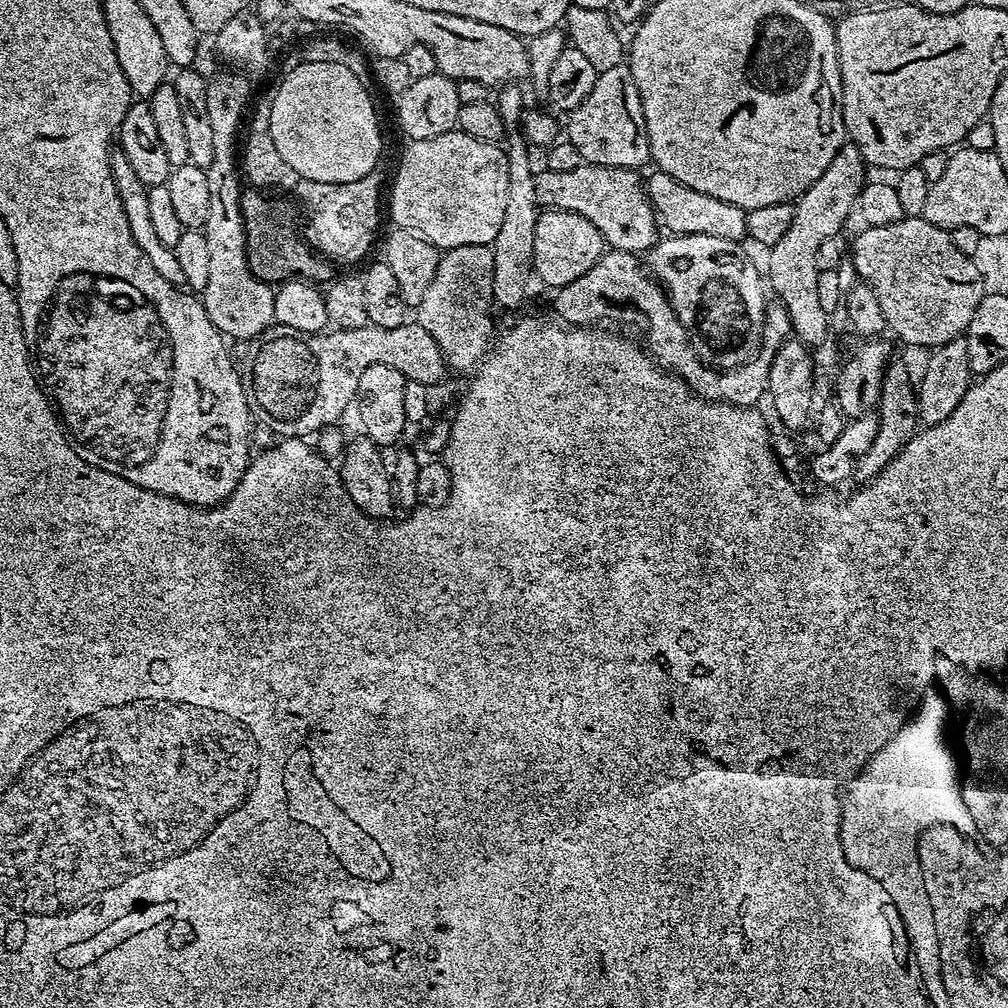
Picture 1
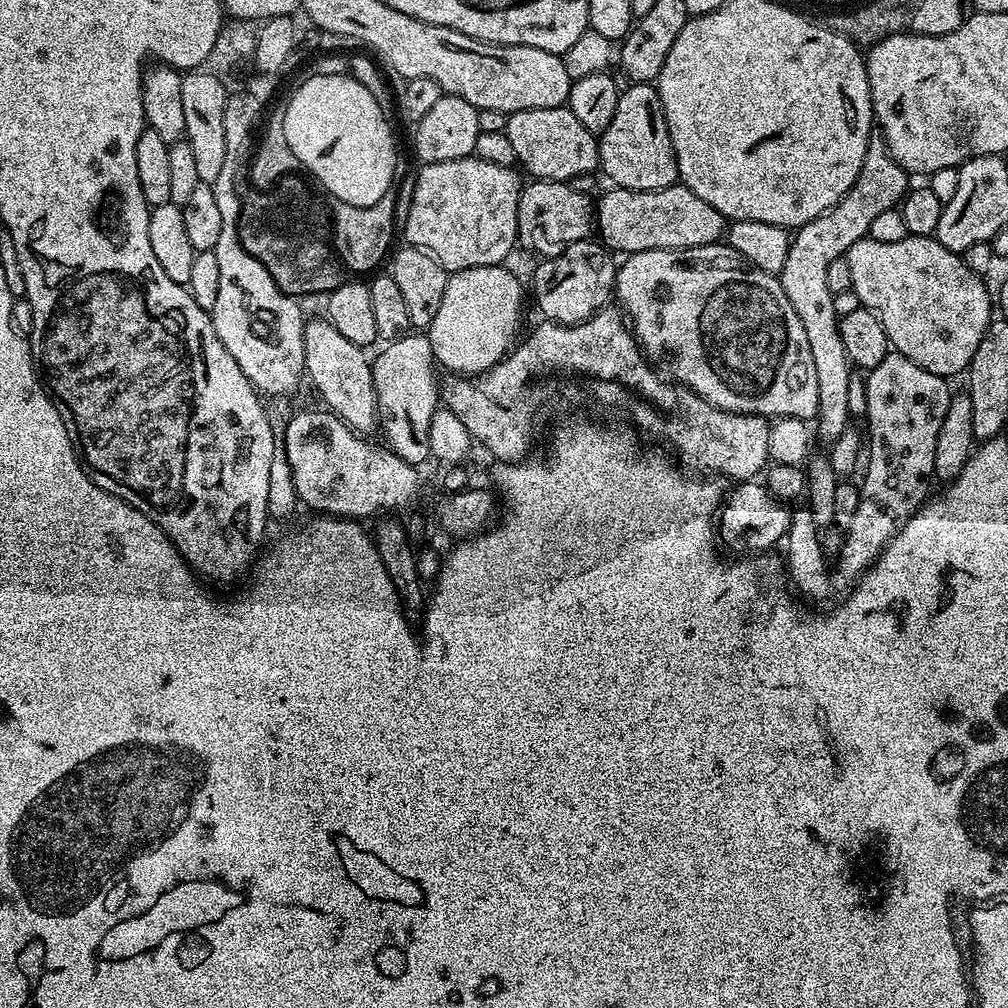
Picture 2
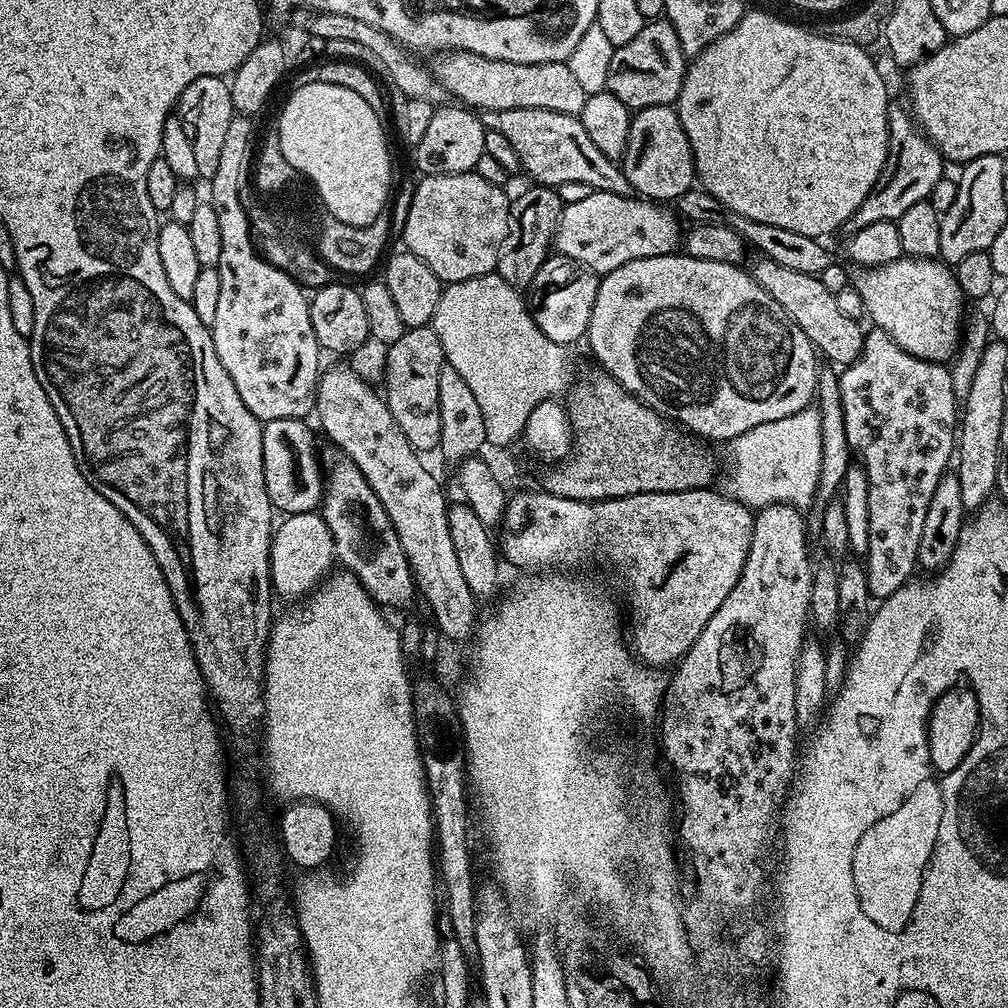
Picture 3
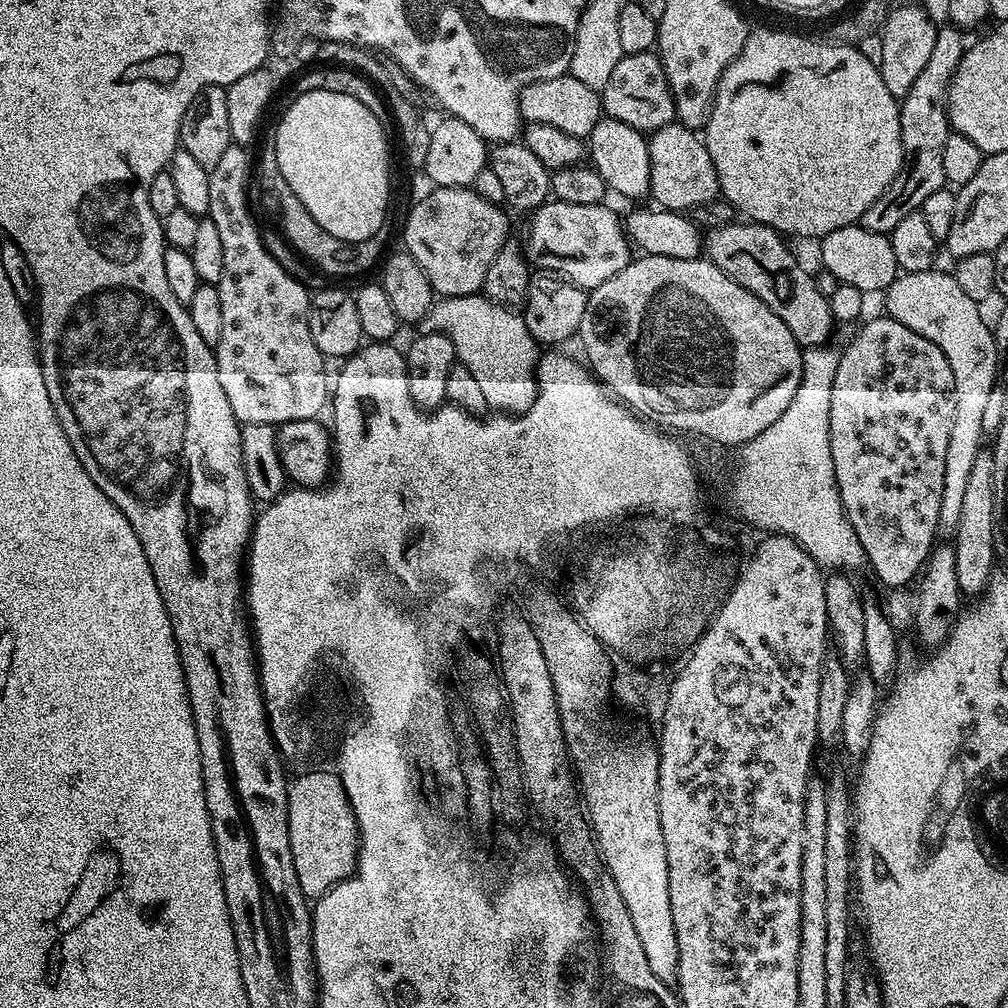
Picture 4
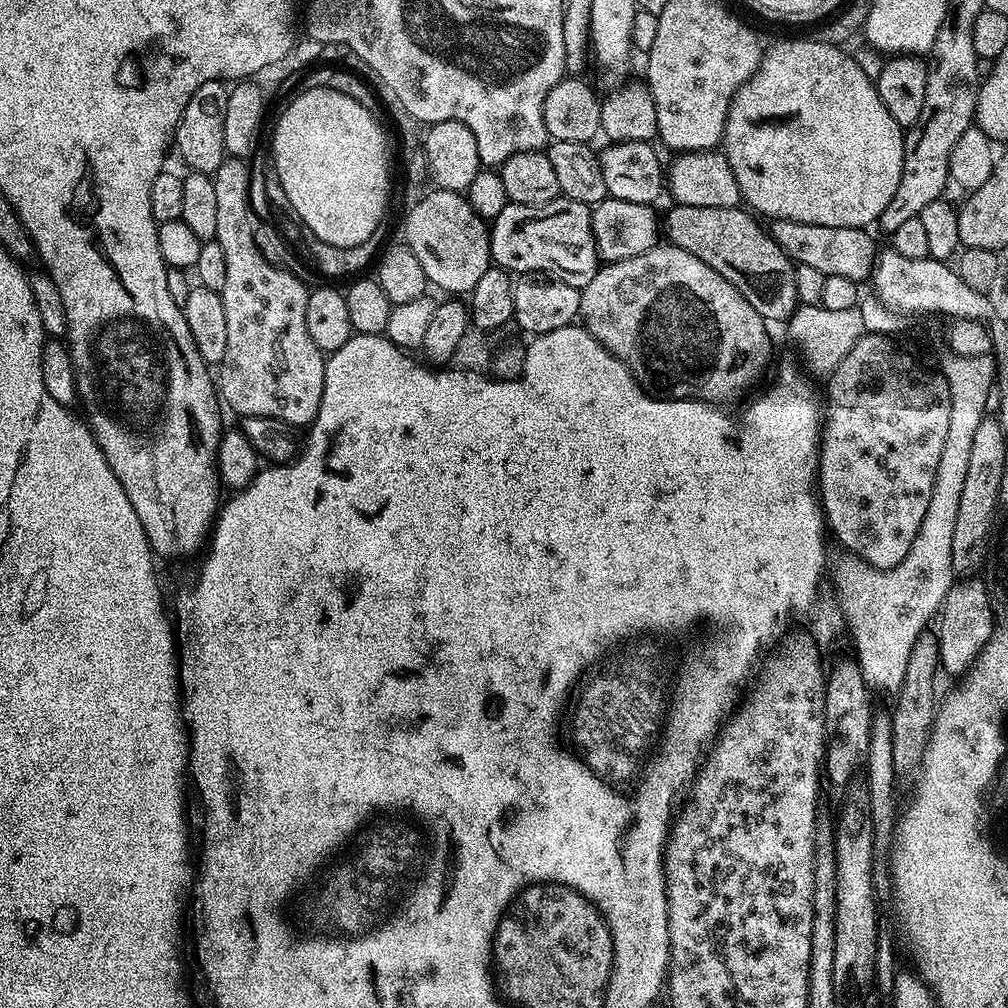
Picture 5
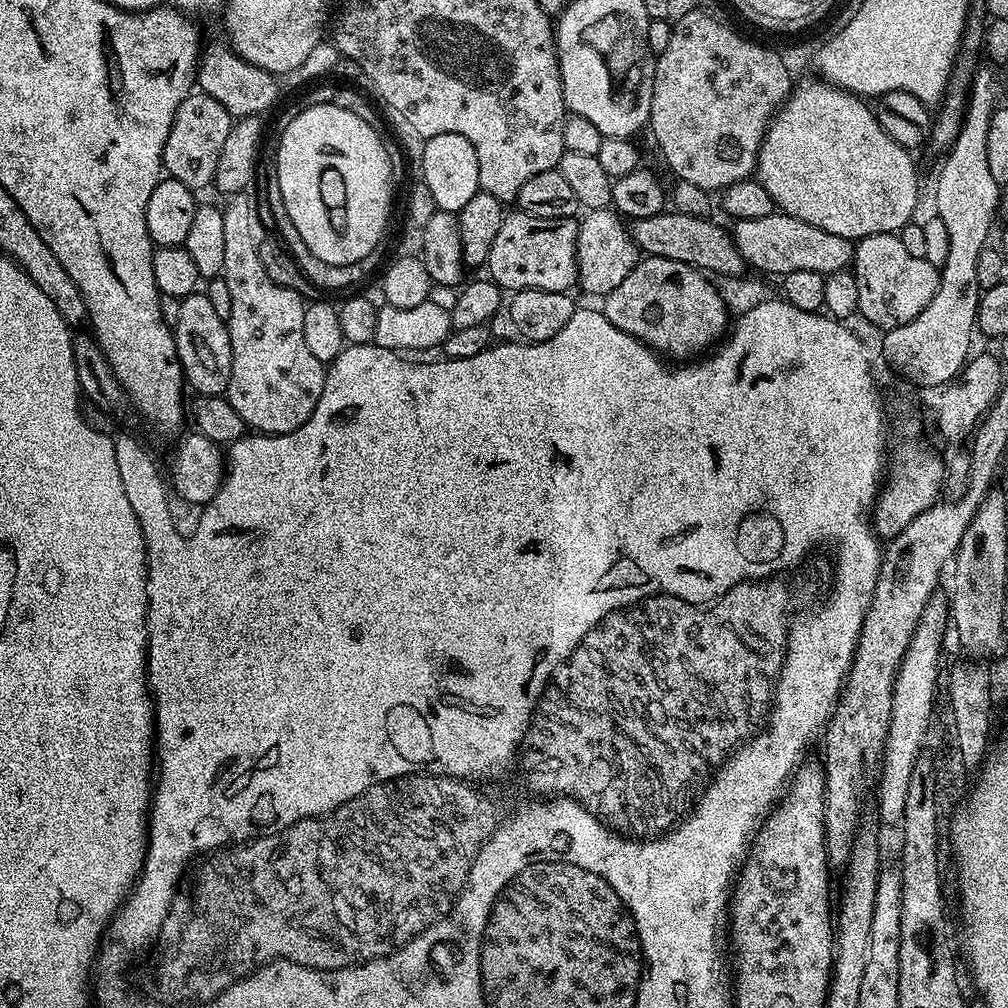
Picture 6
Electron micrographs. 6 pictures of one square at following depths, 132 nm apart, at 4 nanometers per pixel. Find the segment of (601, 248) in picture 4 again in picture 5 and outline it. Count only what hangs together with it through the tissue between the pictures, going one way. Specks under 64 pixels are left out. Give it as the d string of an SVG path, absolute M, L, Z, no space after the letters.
M561 198L537 208L508 203L491 221L492 264L512 274L543 274L561 280L570 286L583 289L602 266L602 257L596 243L596 229L592 226L592 208L582 202Z

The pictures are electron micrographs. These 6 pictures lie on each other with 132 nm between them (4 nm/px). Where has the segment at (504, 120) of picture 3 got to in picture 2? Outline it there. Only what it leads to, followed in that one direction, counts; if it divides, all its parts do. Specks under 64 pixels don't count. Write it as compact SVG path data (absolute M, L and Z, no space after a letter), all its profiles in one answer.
M566 106L511 113L505 132L513 145L517 163L533 179L567 182L571 177L595 173L599 169L599 141L595 133L586 130Z

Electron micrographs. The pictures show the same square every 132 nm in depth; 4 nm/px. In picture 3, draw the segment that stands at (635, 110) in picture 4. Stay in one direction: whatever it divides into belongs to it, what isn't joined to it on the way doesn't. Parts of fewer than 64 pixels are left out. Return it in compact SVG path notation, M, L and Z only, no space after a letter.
M667 18L645 23L632 41L615 49L606 75L606 91L614 94L614 98L618 98L618 102L630 110L663 104L675 105L686 71L685 61L676 60L679 46L678 34Z

